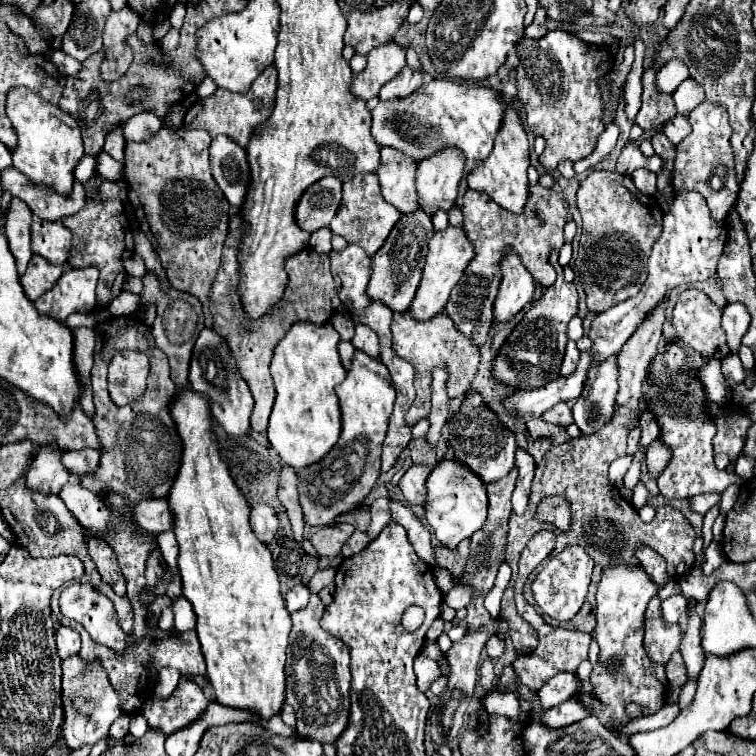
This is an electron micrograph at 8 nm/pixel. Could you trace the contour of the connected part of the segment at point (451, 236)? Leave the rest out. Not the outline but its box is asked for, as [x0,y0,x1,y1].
[411,227,475,319]

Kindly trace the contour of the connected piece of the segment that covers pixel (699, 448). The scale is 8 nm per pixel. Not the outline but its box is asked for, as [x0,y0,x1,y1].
[643,345,741,499]

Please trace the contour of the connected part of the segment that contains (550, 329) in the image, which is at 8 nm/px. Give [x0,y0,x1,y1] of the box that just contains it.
[493,263,577,391]

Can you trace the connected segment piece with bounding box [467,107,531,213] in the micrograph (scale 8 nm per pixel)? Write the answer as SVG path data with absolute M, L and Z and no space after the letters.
M507 107L501 131L497 133L497 139L495 139L493 153L467 175L467 183L471 189L479 189L479 191L487 193L493 201L497 201L507 211L523 213L523 207L527 205L527 199L529 199L529 179L527 179L529 165L531 163L529 163L527 133L525 133L517 113L511 107Z

